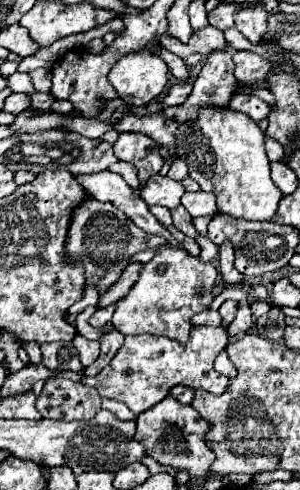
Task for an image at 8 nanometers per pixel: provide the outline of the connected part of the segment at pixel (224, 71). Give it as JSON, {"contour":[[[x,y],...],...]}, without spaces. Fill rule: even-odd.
{"contour":[[[234,48],[226,52],[214,52],[204,60],[204,68],[200,70],[198,78],[194,80],[192,98],[176,108],[166,108],[164,118],[174,120],[178,124],[186,124],[198,118],[202,108],[224,108],[234,94],[236,78],[234,78],[234,64],[232,64]]]}

